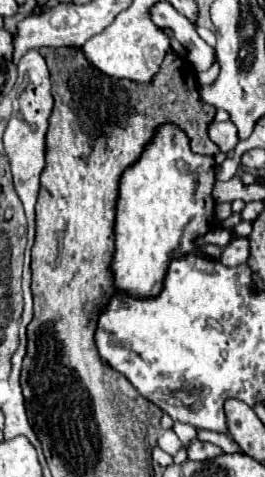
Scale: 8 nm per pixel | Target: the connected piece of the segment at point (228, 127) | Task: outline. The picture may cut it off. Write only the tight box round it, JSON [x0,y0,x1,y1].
[209,122,239,154]

